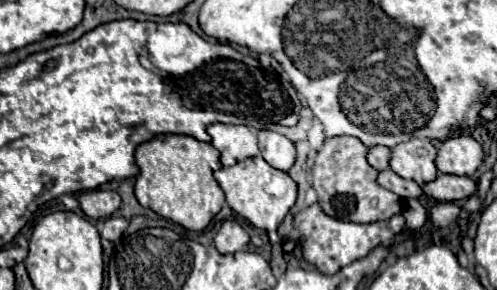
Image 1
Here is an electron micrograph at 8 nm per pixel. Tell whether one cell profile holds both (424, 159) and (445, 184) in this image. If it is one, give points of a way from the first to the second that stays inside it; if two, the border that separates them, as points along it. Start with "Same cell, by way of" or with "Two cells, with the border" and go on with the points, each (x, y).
Two cells, with the border (423, 186), (427, 185), (428, 183), (431, 183), (432, 181), (435, 181), (440, 173)

